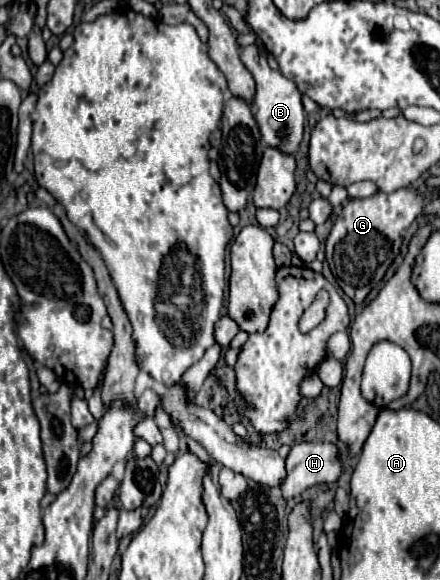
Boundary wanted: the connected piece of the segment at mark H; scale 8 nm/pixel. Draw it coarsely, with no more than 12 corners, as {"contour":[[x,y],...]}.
{"contour":[[332,442],[294,444],[286,458],[284,498],[338,482]]}

